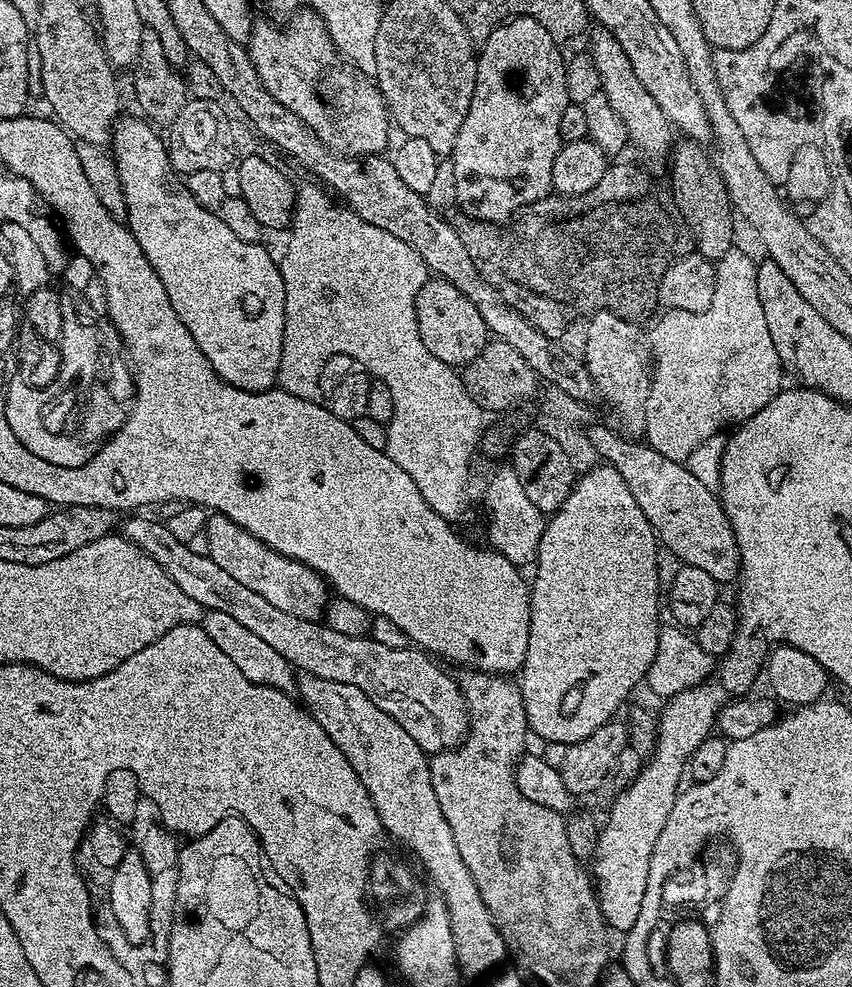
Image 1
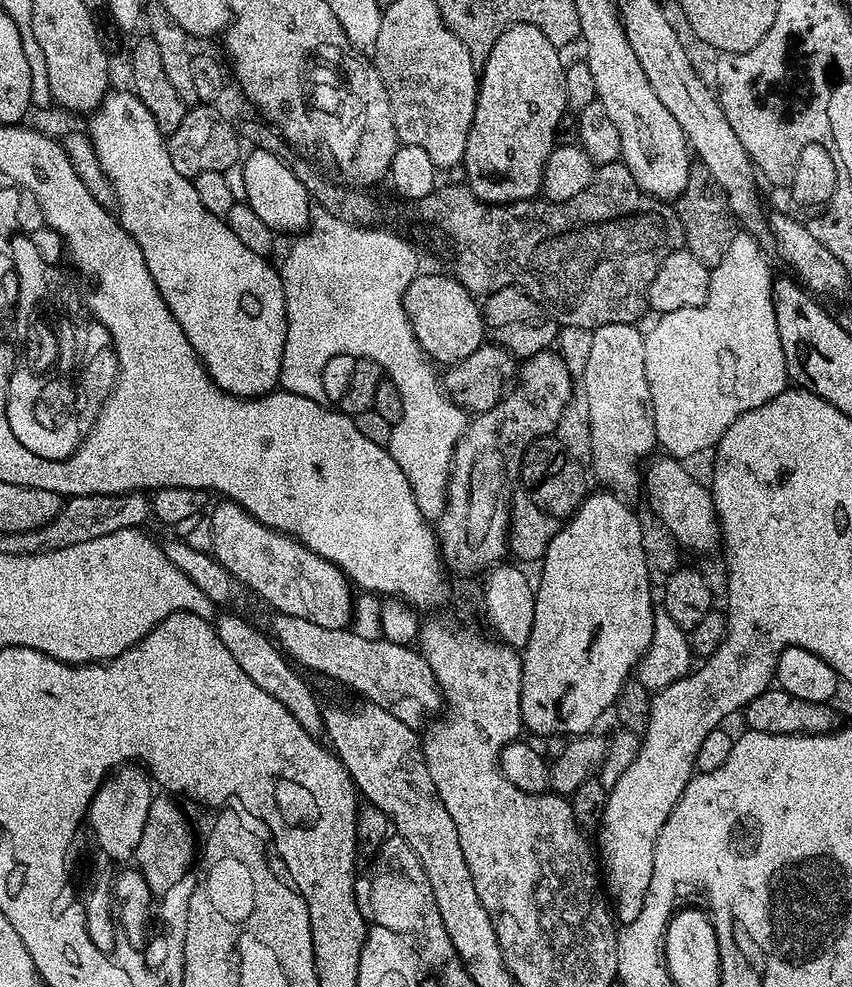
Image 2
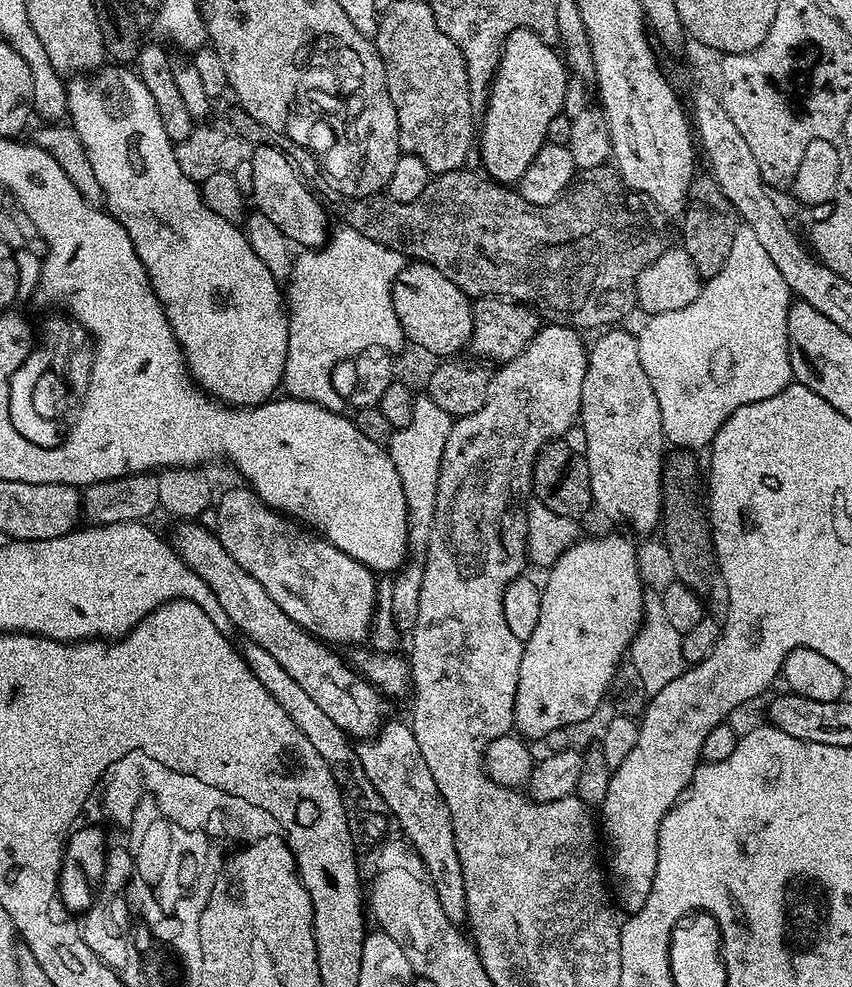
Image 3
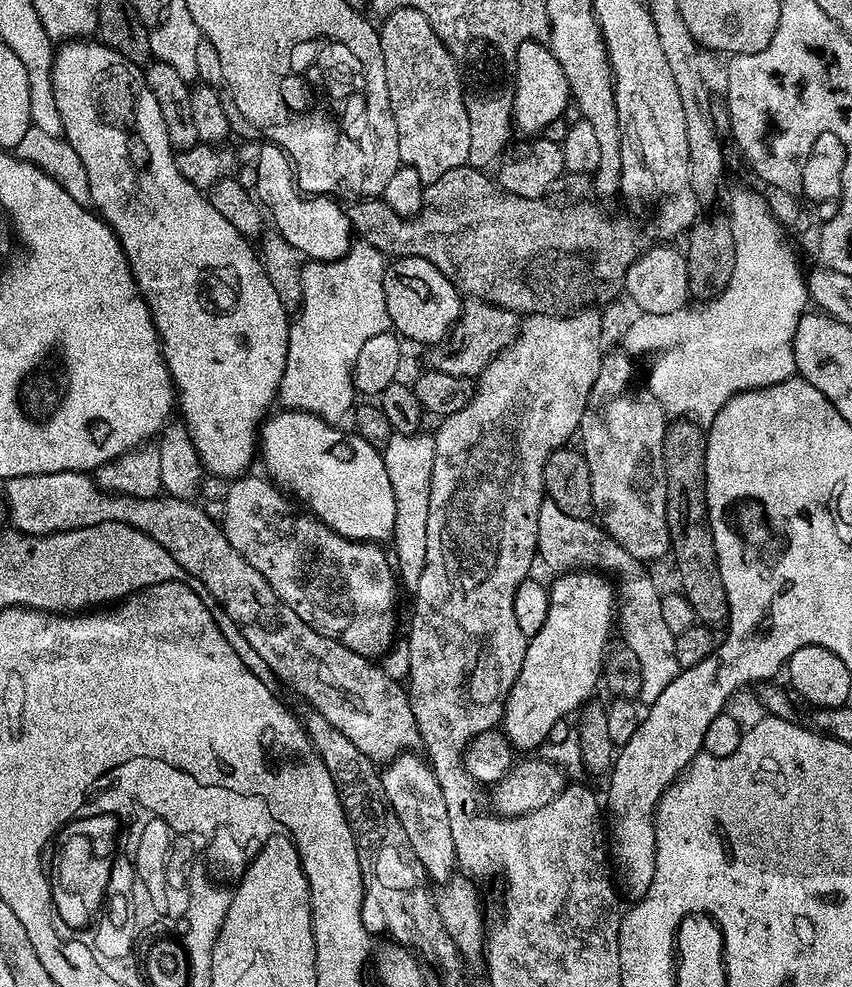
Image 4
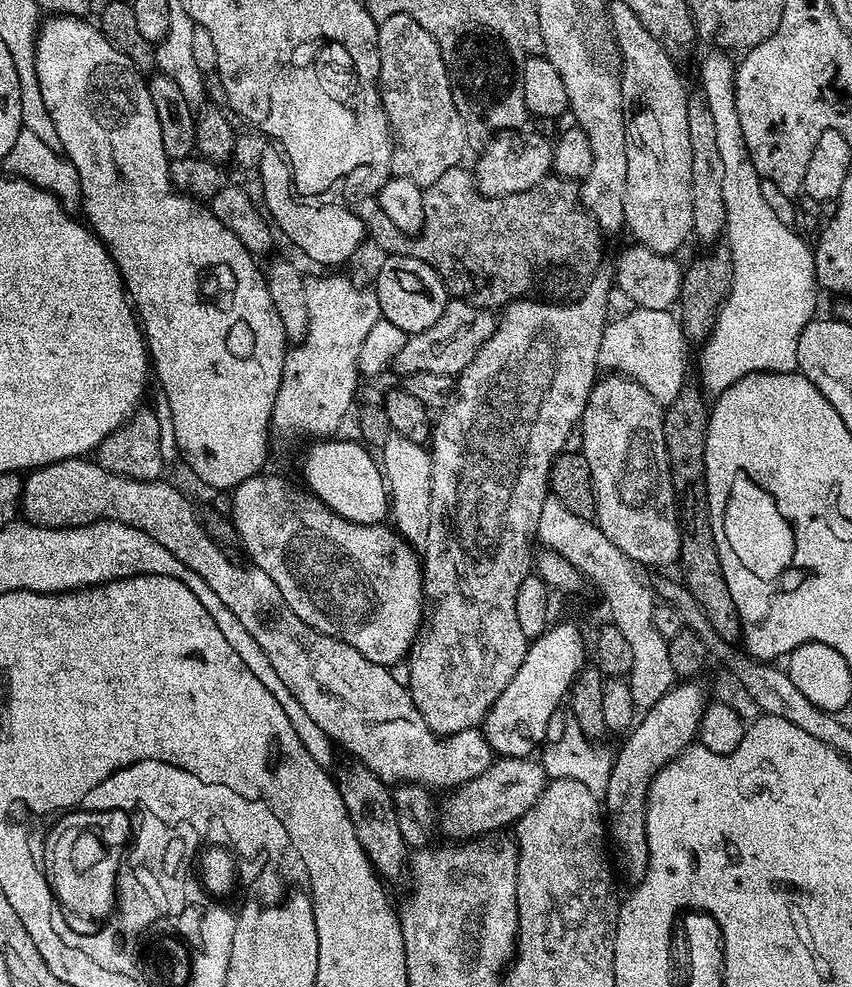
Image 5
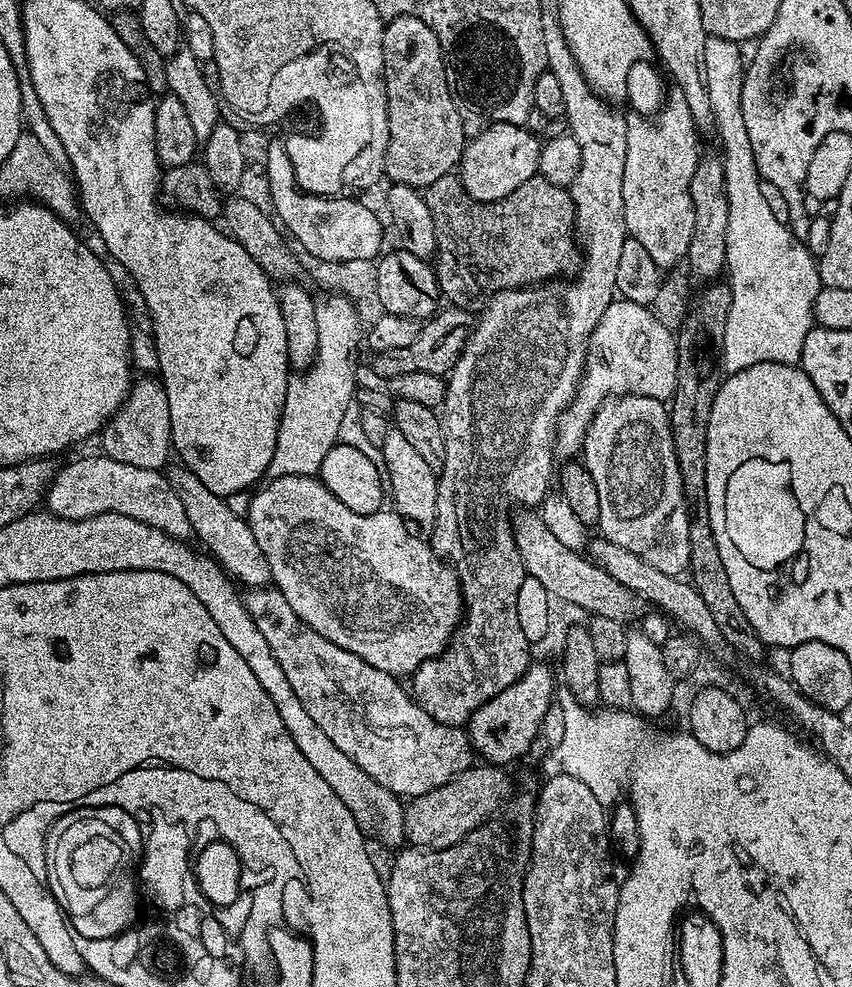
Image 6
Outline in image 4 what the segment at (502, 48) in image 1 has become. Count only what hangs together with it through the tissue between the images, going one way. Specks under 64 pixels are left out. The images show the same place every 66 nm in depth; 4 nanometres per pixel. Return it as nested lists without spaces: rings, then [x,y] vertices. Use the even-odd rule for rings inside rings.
[[[537,40],[522,42],[514,61],[512,118],[515,131],[540,134],[550,122],[563,117],[569,102],[568,79],[566,74],[562,74],[562,66],[558,66],[558,58],[554,58],[552,49],[547,44],[539,44]]]

